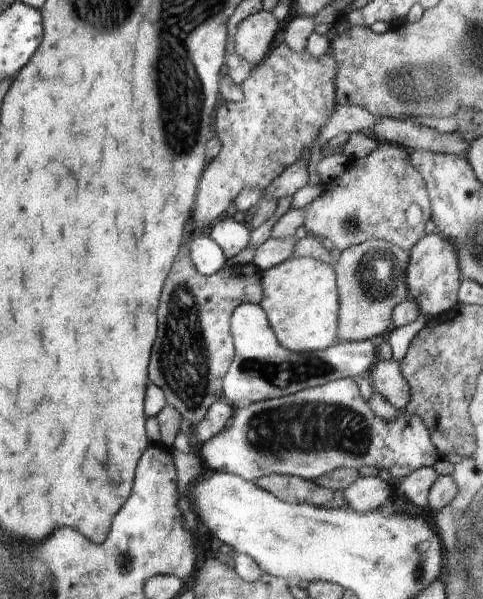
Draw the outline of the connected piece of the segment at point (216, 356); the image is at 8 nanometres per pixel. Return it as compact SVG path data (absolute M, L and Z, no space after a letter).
M180 247L170 275L164 283L158 309L158 335L150 355L148 379L160 385L167 404L175 407L192 426L208 411L211 403L222 399L223 377L235 356L231 334L231 315L242 302L258 303L264 295L262 270L253 262L224 266L206 277L191 262L188 247Z

